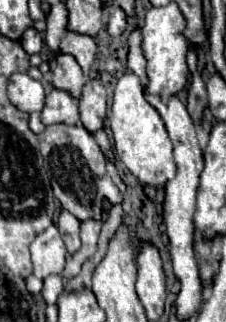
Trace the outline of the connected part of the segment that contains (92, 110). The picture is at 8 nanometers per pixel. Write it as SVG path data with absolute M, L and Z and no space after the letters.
M92 76L90 82L84 86L80 98L80 120L90 134L96 134L100 128L106 126L106 90L98 76Z

